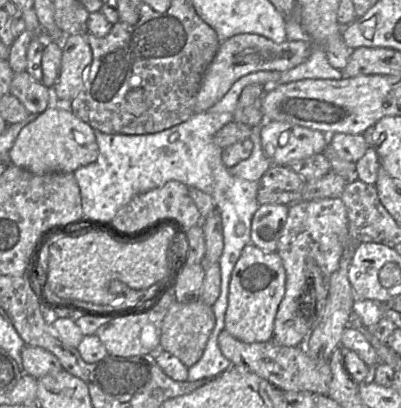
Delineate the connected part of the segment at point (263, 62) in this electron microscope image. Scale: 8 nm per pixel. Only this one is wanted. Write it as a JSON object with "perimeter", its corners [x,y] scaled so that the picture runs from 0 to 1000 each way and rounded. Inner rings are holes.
{"perimeter":[[[594,83],[551,103],[539,135],[516,164],[489,233],[486,279],[516,275],[546,250],[601,189],[643,174],[711,176],[756,154],[776,132],[778,100],[686,105],[641,83]]]}

